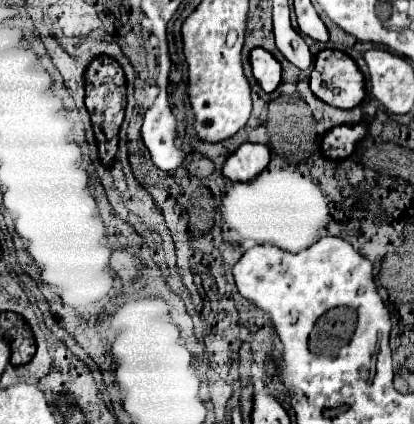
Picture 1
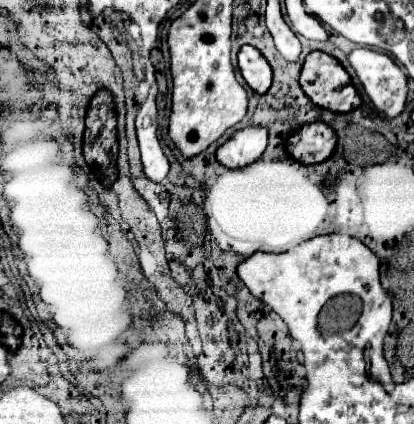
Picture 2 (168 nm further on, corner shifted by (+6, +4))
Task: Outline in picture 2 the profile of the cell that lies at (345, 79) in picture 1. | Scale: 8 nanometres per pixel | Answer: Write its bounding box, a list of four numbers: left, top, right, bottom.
[300,51,360,113]

